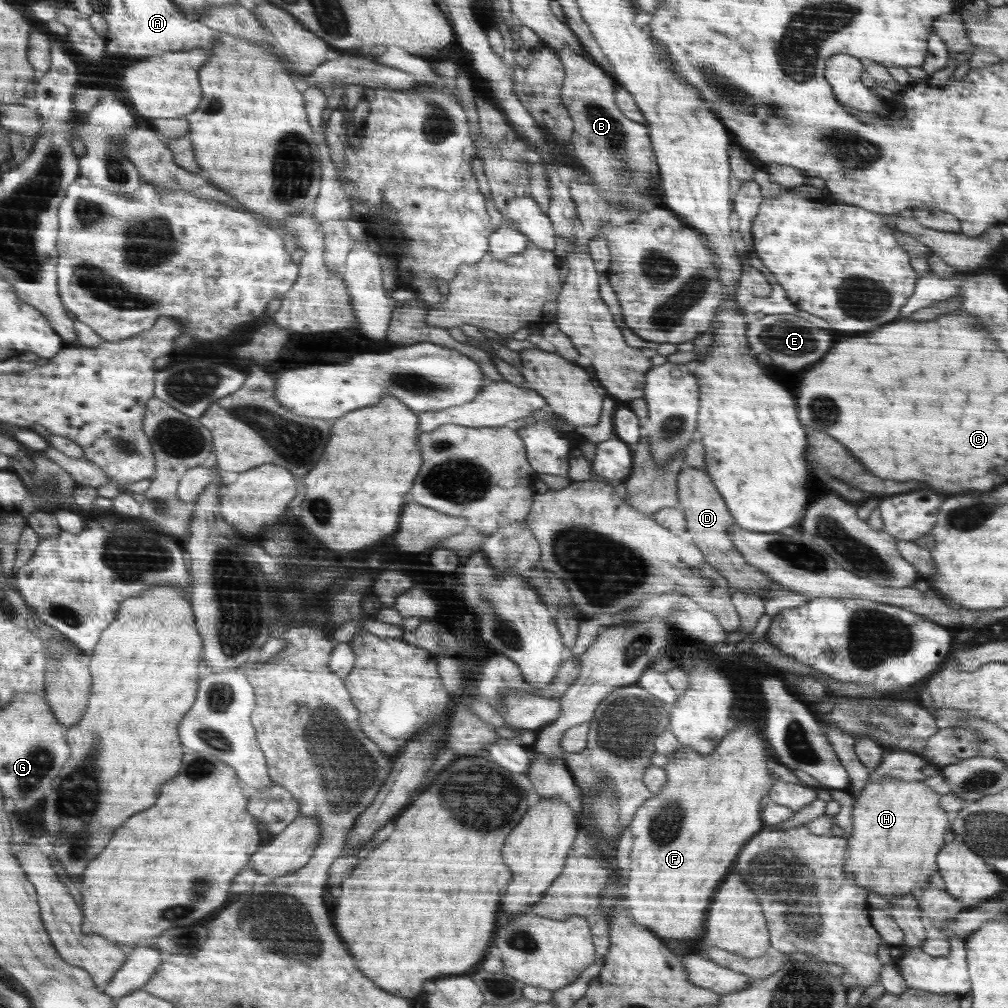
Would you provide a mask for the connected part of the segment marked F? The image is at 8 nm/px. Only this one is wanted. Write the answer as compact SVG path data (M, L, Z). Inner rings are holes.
M746 722L744 726L738 726L736 730L732 730L732 734L727 734L727 736L720 742L719 746L716 746L715 750L712 750L710 754L706 756L700 756L688 748L678 746L674 750L672 756L668 756L668 763L662 766L662 769L666 770L668 774L668 786L660 792L660 794L653 793L652 798L648 798L647 802L644 802L644 806L637 811L636 818L632 820L632 825L630 826L630 834L632 834L632 851L630 852L630 870L626 872L630 880L625 880L624 882L624 908L630 910L630 919L634 918L635 924L639 926L646 926L648 930L652 930L654 934L660 934L660 938L666 938L670 942L676 942L676 944L692 944L696 940L700 940L706 932L706 912L708 912L708 906L718 890L718 886L722 884L722 880L726 878L728 870L730 870L730 864L736 860L738 856L738 850L752 838L750 834L754 832L760 832L762 828L762 820L760 820L760 800L762 796L766 794L764 786L768 782L768 788L770 788L770 773L769 768L766 768L766 748L764 748L764 740L762 736L758 734L758 726L752 726L752 722Z

